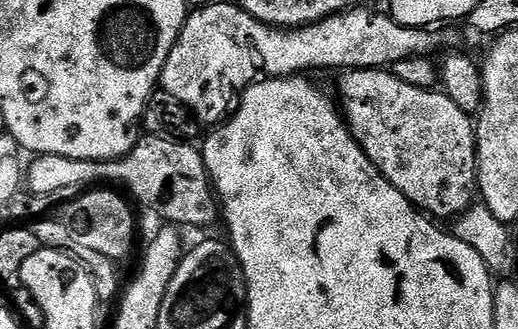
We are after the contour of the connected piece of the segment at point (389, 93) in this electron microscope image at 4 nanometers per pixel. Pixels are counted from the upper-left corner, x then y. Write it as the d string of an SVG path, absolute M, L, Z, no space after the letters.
M387 68L383 69L349 69L341 72L340 77L340 97L338 96L338 105L342 110L342 116L348 122L348 130L352 133L352 138L359 143L362 151L370 159L370 163L374 163L374 167L378 167L378 171L386 180L398 191L402 191L402 195L406 195L406 199L410 204L416 206L417 209L423 211L427 216L433 219L441 219L440 217L449 217L455 219L470 208L477 200L477 177L476 177L476 130L474 128L473 118L453 99L450 99L443 91L436 89L419 89L418 87L410 87L410 83L402 83L402 79L398 79Z

